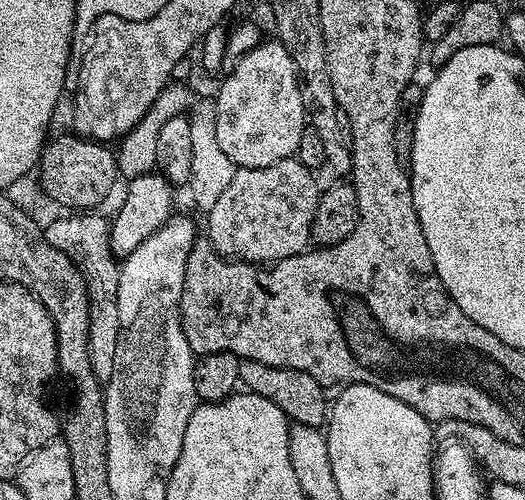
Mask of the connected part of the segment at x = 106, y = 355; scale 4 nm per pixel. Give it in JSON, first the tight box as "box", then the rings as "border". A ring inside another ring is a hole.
{"box":[45,213,120,384],"border":[[[67,213],[64,219],[55,219],[46,224],[45,234],[53,249],[61,249],[79,267],[87,286],[89,297],[89,357],[93,373],[102,384],[113,377],[113,357],[117,357],[117,281],[120,260],[110,247],[111,223],[108,216],[99,213]]]}

